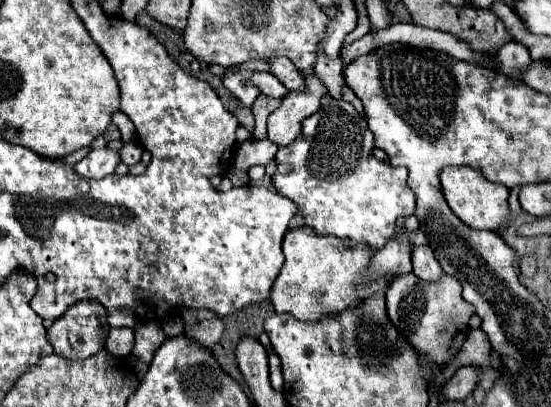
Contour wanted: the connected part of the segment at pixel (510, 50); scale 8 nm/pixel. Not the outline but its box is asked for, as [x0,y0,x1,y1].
[497,40,531,78]

